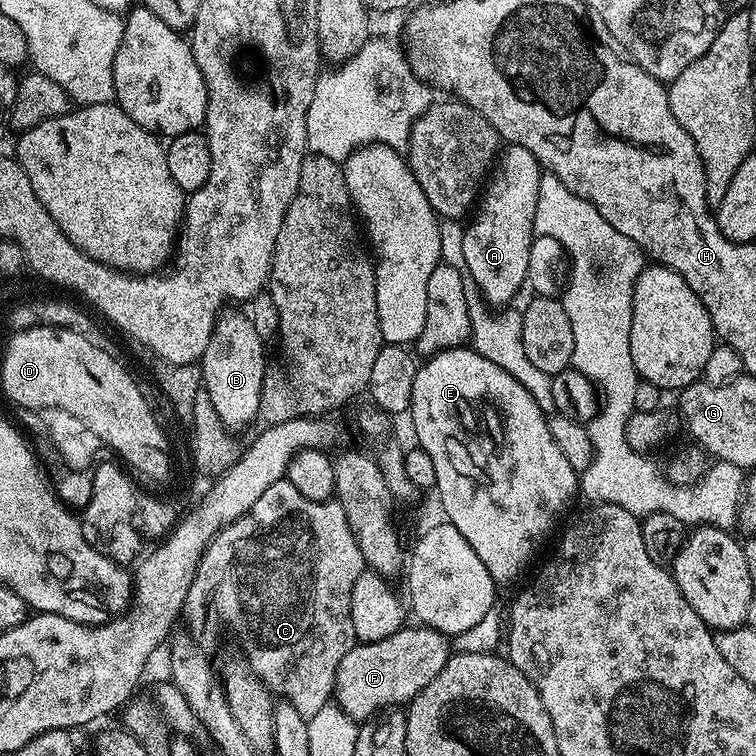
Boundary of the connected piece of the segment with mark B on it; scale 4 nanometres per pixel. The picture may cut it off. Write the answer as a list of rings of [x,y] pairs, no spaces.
[[[225,311],[217,320],[210,346],[206,346],[199,361],[203,376],[203,391],[208,393],[218,418],[229,430],[244,428],[260,415],[260,395],[264,389],[264,378],[270,371],[268,360],[264,357],[265,337],[252,325],[243,311]]]

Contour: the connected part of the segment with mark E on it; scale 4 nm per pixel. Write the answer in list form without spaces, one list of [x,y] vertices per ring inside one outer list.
[[[471,346],[447,348],[436,352],[417,367],[410,409],[411,416],[412,428],[416,431],[415,443],[422,450],[426,450],[426,454],[430,454],[430,458],[434,461],[435,491],[440,492],[440,504],[444,507],[445,514],[448,515],[445,516],[447,523],[453,524],[458,530],[458,534],[462,534],[462,538],[466,538],[466,542],[470,542],[474,554],[478,554],[478,558],[482,558],[486,570],[490,570],[490,578],[496,585],[504,586],[504,584],[514,583],[519,578],[520,571],[527,566],[528,559],[535,554],[536,547],[547,538],[548,531],[555,526],[556,519],[567,510],[568,503],[578,496],[578,474],[570,466],[570,462],[566,462],[562,450],[558,450],[558,445],[554,443],[554,438],[550,434],[548,416],[538,406],[538,402],[534,402],[534,398],[530,398],[530,390],[526,390],[526,386],[522,386],[522,382],[510,378],[510,374],[506,374],[506,370],[502,370],[502,366],[494,366],[494,362],[490,362],[490,358],[482,358],[482,354],[478,354]]]

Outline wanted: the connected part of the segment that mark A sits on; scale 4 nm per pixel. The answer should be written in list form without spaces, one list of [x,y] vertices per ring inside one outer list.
[[[508,144],[496,156],[494,167],[487,177],[482,188],[482,195],[478,200],[478,207],[475,209],[476,217],[464,230],[462,238],[462,255],[466,258],[468,273],[474,278],[480,295],[483,296],[489,306],[508,306],[512,299],[520,292],[520,287],[525,287],[528,279],[528,267],[530,266],[530,246],[534,239],[536,227],[536,207],[538,206],[538,186],[542,169],[540,163],[526,150],[517,144]]]

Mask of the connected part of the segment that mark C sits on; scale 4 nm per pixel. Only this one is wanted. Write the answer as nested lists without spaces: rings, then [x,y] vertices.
[[[287,478],[274,482],[258,502],[244,516],[240,516],[233,524],[227,524],[220,529],[220,533],[208,543],[208,549],[204,551],[204,557],[200,560],[200,565],[196,571],[194,582],[188,590],[188,597],[185,598],[182,611],[183,619],[188,619],[188,624],[194,631],[200,632],[205,628],[212,632],[220,623],[225,620],[234,631],[240,635],[240,644],[243,655],[247,656],[254,674],[268,687],[268,691],[275,694],[279,699],[288,700],[302,718],[310,721],[322,706],[326,706],[334,696],[336,691],[336,675],[338,666],[342,663],[342,658],[352,649],[353,644],[357,643],[354,634],[354,622],[350,622],[350,594],[354,591],[354,582],[358,582],[358,574],[366,570],[362,550],[358,550],[358,542],[350,530],[350,522],[346,522],[346,510],[335,500],[326,502],[310,502],[310,498],[302,498],[298,490]]]

